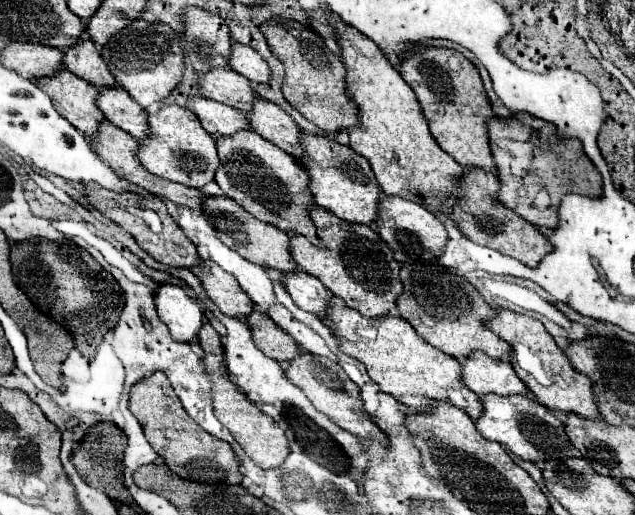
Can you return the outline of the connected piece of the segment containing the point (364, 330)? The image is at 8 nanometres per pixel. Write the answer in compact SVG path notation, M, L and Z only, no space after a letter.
M332 303L326 321L332 327L334 335L340 339L342 351L366 365L370 379L380 387L380 391L392 395L414 411L426 411L434 401L444 401L452 403L458 409L464 409L472 419L478 419L482 415L480 395L464 385L462 365L458 363L458 359L432 347L404 319L392 315L366 319L354 309L344 307L342 303Z

